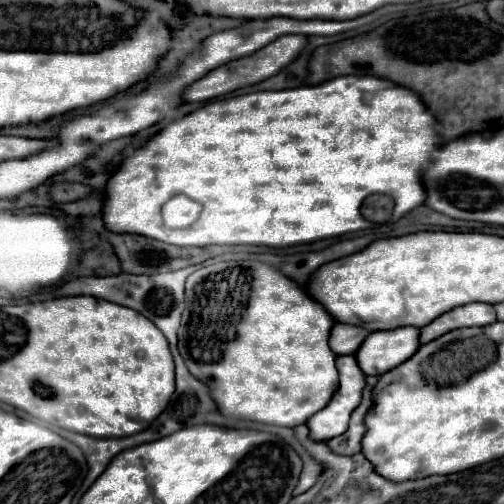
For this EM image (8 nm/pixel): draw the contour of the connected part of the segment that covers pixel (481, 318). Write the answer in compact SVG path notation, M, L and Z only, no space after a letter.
M467 303L461 307L455 307L453 311L447 311L445 315L439 315L433 323L419 329L419 343L425 345L447 331L461 329L461 327L483 327L489 323L495 323L495 309L489 303Z

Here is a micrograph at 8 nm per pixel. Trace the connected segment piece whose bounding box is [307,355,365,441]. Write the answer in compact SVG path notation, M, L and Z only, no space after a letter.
M353 355L337 357L335 367L339 371L339 389L333 393L327 407L317 411L309 421L309 437L313 441L329 441L347 431L349 415L361 401L365 387L365 375L357 367Z

